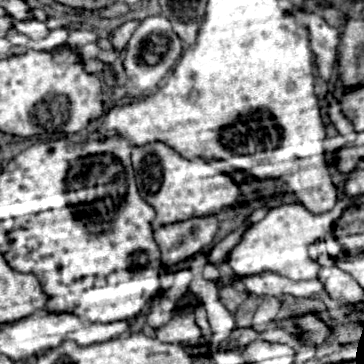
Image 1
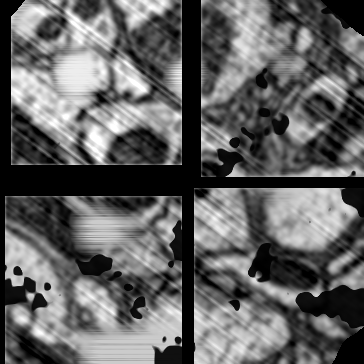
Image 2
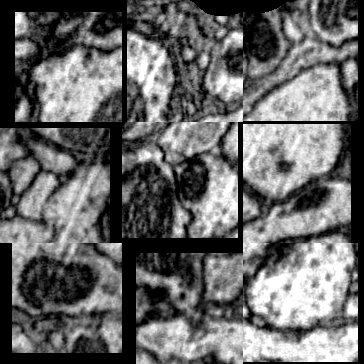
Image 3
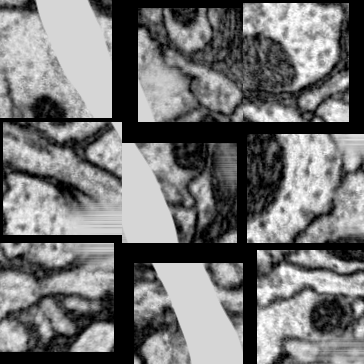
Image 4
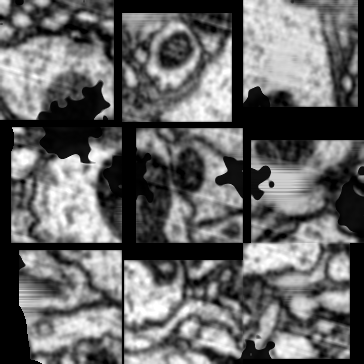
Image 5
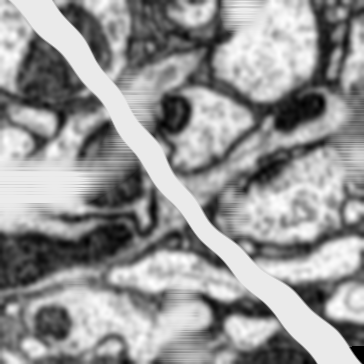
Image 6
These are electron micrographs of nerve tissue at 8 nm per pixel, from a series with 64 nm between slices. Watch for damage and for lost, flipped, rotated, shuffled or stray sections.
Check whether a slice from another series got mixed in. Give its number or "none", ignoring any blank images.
none

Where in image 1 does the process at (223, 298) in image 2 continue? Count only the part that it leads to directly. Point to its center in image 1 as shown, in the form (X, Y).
(280, 243)

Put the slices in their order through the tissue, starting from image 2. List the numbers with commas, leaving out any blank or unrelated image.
2, 6, 3, 4, 5, 1

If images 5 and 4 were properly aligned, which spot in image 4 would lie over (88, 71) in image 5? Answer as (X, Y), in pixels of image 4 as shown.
(243, 41)

